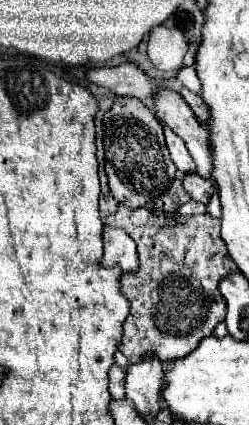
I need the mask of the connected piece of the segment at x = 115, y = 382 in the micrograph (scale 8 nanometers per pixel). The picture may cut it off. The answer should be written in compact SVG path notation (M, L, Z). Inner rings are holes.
M117 363L109 371L109 393L113 399L125 399L125 371Z

